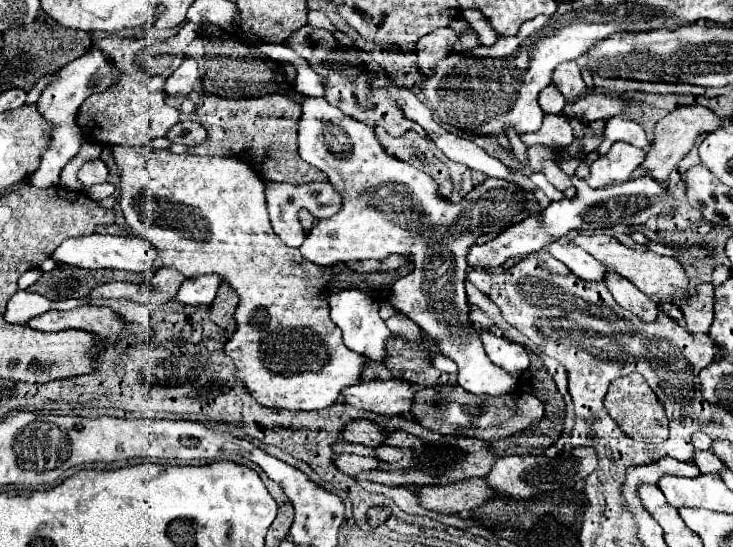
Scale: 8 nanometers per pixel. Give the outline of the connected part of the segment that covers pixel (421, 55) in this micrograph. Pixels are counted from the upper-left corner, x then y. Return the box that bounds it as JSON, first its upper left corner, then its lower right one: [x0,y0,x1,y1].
[417,29,457,75]

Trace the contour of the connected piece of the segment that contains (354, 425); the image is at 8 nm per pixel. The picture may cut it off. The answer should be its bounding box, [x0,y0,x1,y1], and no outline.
[341,419,387,447]

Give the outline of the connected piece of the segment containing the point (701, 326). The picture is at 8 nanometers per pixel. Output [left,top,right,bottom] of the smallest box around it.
[677,285,713,333]

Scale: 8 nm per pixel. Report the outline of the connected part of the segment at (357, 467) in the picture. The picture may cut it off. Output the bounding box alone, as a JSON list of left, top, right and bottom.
[333,455,377,477]

